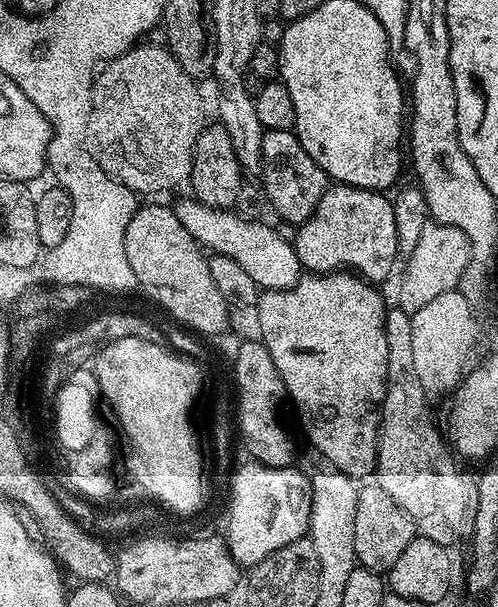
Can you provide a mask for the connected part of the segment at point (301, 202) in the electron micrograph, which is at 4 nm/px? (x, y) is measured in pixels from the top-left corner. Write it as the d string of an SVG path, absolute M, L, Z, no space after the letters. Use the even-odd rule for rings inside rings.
M266 129L261 155L263 163L259 184L265 188L265 197L270 207L281 216L280 220L284 224L294 227L301 225L313 214L318 199L325 194L325 172L315 163L315 159L311 159L311 155L307 155L307 151L303 151L293 131Z

